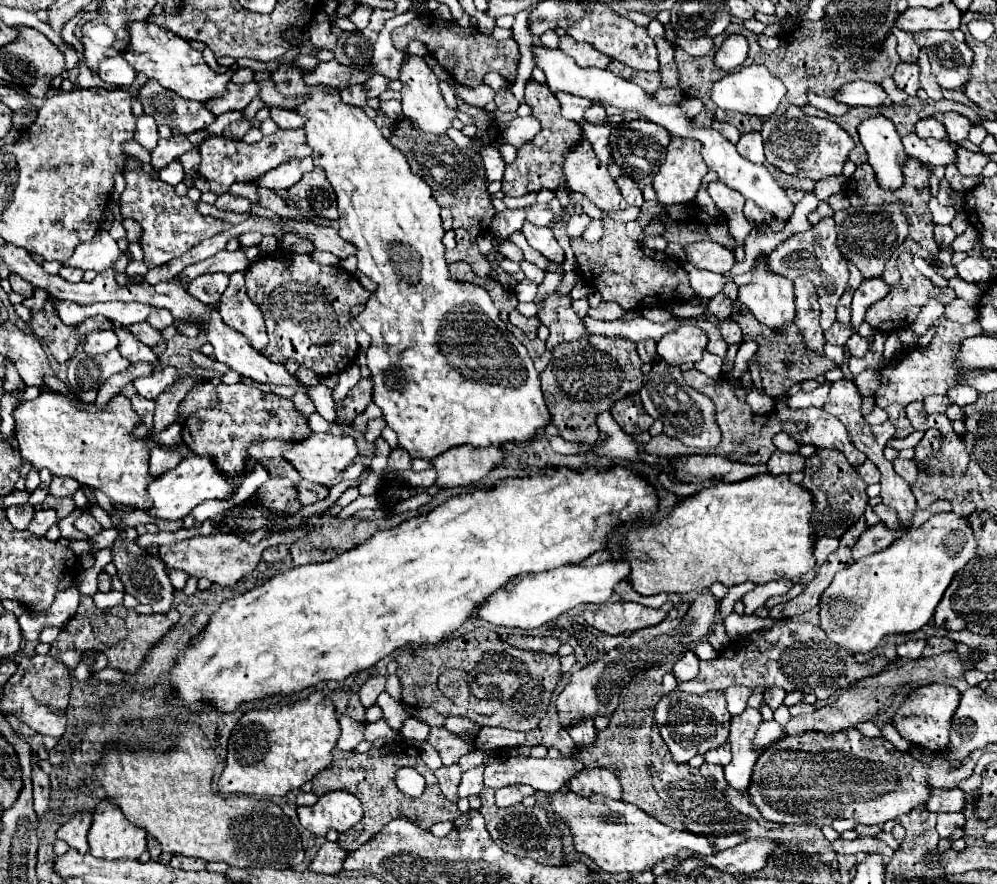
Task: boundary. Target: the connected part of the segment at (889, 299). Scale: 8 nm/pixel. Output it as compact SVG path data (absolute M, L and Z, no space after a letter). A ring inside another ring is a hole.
M901 252L899 258L897 258L897 264L899 264L899 272L901 272L901 280L891 286L889 294L867 308L867 314L865 314L865 322L871 324L873 328L877 330L883 330L883 332L899 332L903 330L905 326L913 326L913 320L917 318L917 314L921 312L921 308L929 302L929 300L941 300L943 304L949 304L957 298L957 294L947 286L947 288L939 288L935 286L931 280L927 280L915 266L913 266L913 256L911 252Z

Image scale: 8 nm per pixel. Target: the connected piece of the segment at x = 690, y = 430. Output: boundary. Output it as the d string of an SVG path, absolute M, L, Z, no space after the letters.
M657 360L653 364L653 368L643 376L643 388L639 390L639 394L643 400L645 412L663 422L663 426L665 426L663 432L667 436L673 436L691 448L707 450L707 448L715 448L719 444L721 432L715 422L713 402L707 396L695 392L693 388L689 388L685 384L679 366L671 366L671 364L665 364L663 360Z

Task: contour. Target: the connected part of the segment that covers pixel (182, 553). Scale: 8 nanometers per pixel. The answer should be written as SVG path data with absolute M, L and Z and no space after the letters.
M327 510L315 513L304 524L288 530L286 533L275 532L275 534L263 538L257 543L257 546L251 546L245 540L241 540L237 536L229 536L229 534L195 536L191 540L183 540L183 542L177 542L177 544L159 546L159 556L161 556L161 560L165 562L167 568L179 568L179 570L185 570L187 574L191 574L195 578L207 578L207 580L211 580L215 584L221 584L221 586L235 586L245 574L249 574L257 568L257 564L261 562L262 552L267 547L281 543L292 544L299 538L306 536L311 528L322 526L330 519L331 516L327 514Z

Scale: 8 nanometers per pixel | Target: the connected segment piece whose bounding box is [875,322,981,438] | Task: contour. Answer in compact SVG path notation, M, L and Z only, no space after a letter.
M943 322L927 348L913 348L905 354L899 354L885 368L881 368L881 372L879 372L881 374L881 384L875 392L875 402L889 414L889 420L897 428L895 438L905 438L913 432L913 426L905 418L905 406L909 402L923 400L929 394L945 394L951 386L955 386L955 380L963 374L953 368L953 364L951 364L951 354L953 352L951 350L955 350L963 338L979 336L979 334L981 334L979 322L971 322L971 324Z

